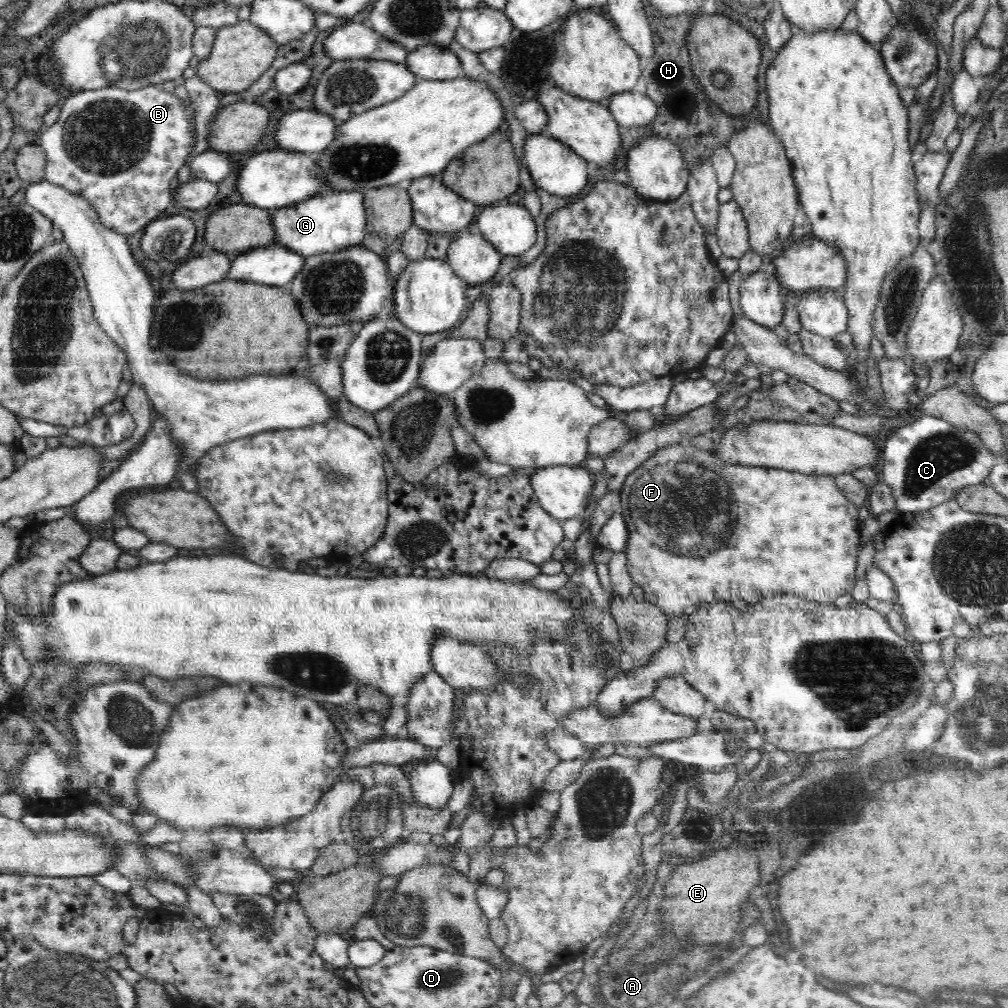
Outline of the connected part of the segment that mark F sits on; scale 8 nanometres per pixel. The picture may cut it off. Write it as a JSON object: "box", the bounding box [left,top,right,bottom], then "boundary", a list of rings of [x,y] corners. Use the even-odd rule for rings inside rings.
{"box":[618,443,861,624],"boundary":[[[683,443],[678,445],[668,445],[660,450],[654,452],[654,454],[645,460],[637,469],[634,469],[624,481],[624,484],[621,486],[621,502],[618,510],[626,517],[626,524],[629,528],[629,541],[626,543],[625,549],[622,551],[627,556],[627,566],[628,573],[634,581],[636,587],[640,587],[644,591],[644,600],[643,602],[653,604],[662,610],[662,613],[668,617],[678,617],[685,621],[687,624],[690,621],[690,616],[695,614],[698,604],[704,603],[718,603],[726,602],[733,603],[736,600],[743,600],[748,602],[748,604],[755,604],[760,602],[765,598],[771,597],[772,595],[782,595],[782,594],[796,594],[802,598],[809,599],[810,602],[834,602],[838,596],[842,594],[850,594],[853,596],[854,587],[856,585],[856,566],[858,564],[858,554],[861,551],[860,545],[860,518],[858,517],[858,509],[852,502],[850,502],[846,495],[838,488],[838,485],[835,483],[833,475],[818,475],[818,474],[802,474],[801,472],[794,470],[782,470],[781,468],[767,467],[763,466],[742,466],[742,465],[731,465],[724,462],[720,457],[717,457],[715,454],[710,453],[710,451],[696,449],[694,446],[691,446],[689,443]]]}

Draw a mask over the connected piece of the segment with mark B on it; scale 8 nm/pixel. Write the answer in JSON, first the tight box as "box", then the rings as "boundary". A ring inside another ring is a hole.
{"box":[38,84,195,236],"boundary":[[[161,84],[140,90],[108,86],[102,90],[71,92],[61,105],[59,120],[39,134],[38,144],[47,158],[45,180],[85,198],[98,212],[102,226],[125,236],[138,232],[172,206],[170,182],[195,146],[194,106],[186,106],[174,93],[165,92]]]}

